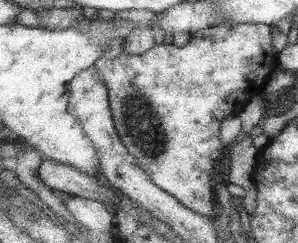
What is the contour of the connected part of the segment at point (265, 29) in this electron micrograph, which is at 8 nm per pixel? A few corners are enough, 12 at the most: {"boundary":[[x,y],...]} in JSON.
{"boundary":[[227,22],[95,64],[159,188],[219,211],[221,122],[277,69],[268,24]]}

